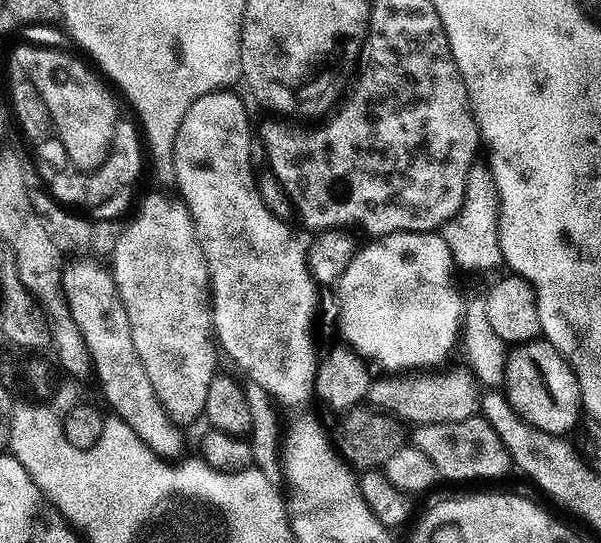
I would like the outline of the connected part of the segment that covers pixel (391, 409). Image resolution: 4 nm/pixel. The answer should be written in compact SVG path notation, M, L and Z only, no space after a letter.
M468 370L453 371L443 377L413 378L417 377L387 377L370 382L368 406L405 425L454 423L478 414L479 387Z

